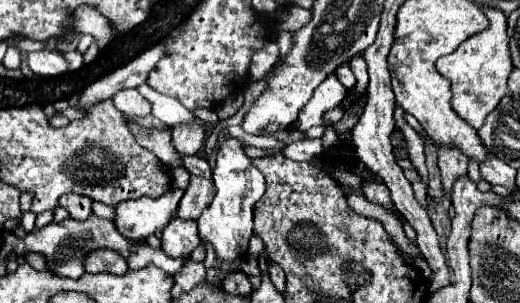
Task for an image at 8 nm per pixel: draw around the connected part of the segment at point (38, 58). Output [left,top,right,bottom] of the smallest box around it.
[27,51,67,75]

